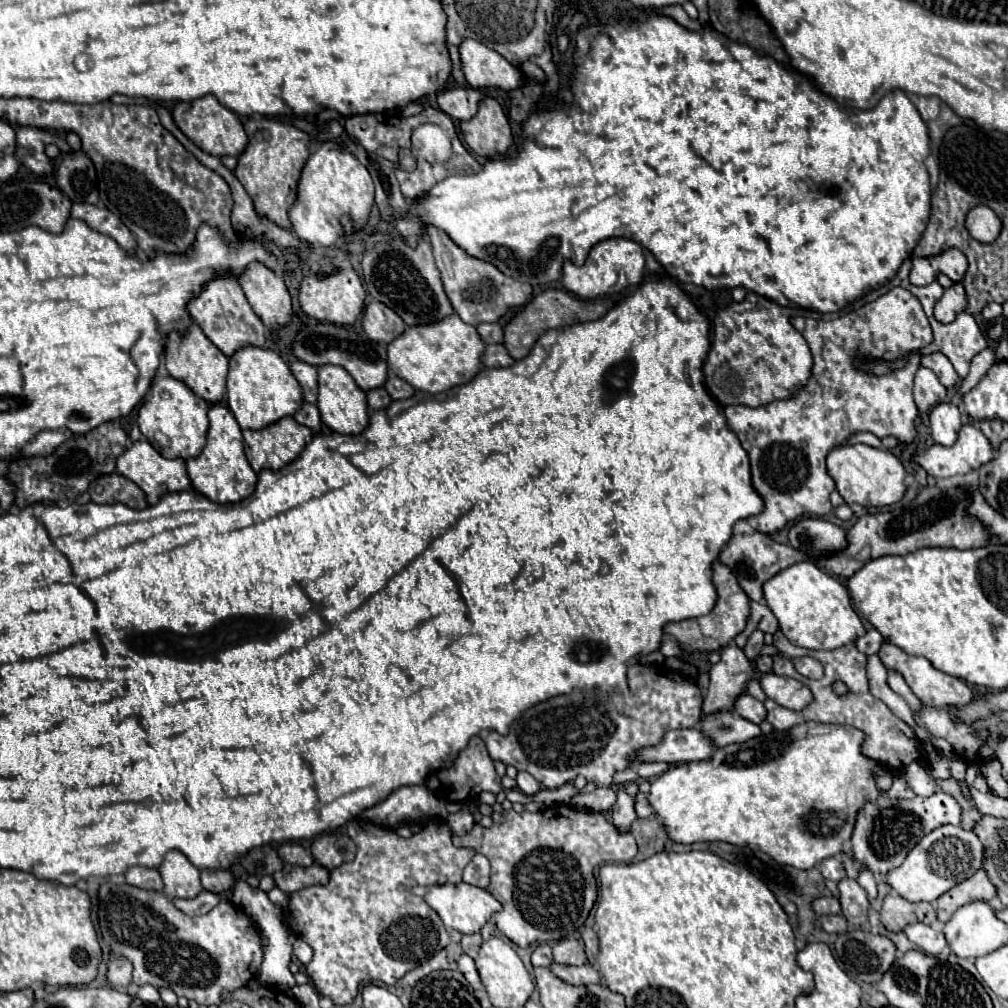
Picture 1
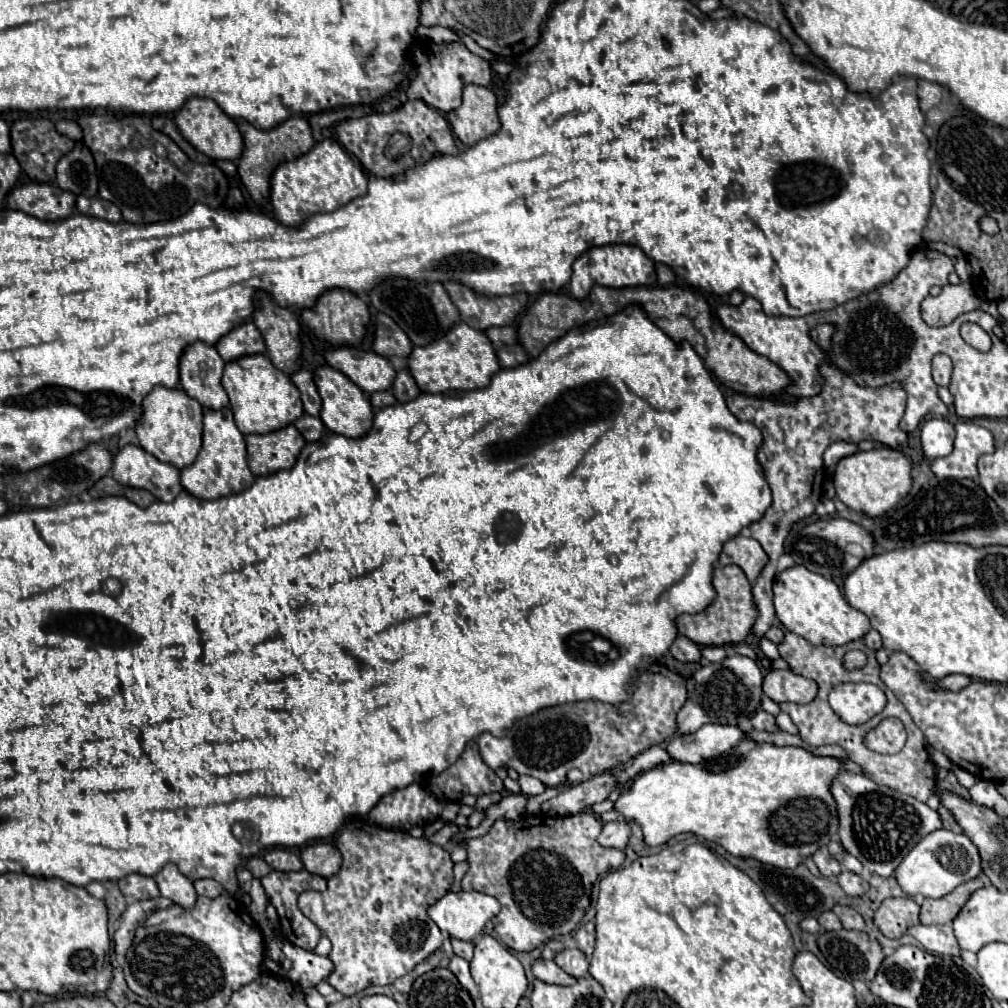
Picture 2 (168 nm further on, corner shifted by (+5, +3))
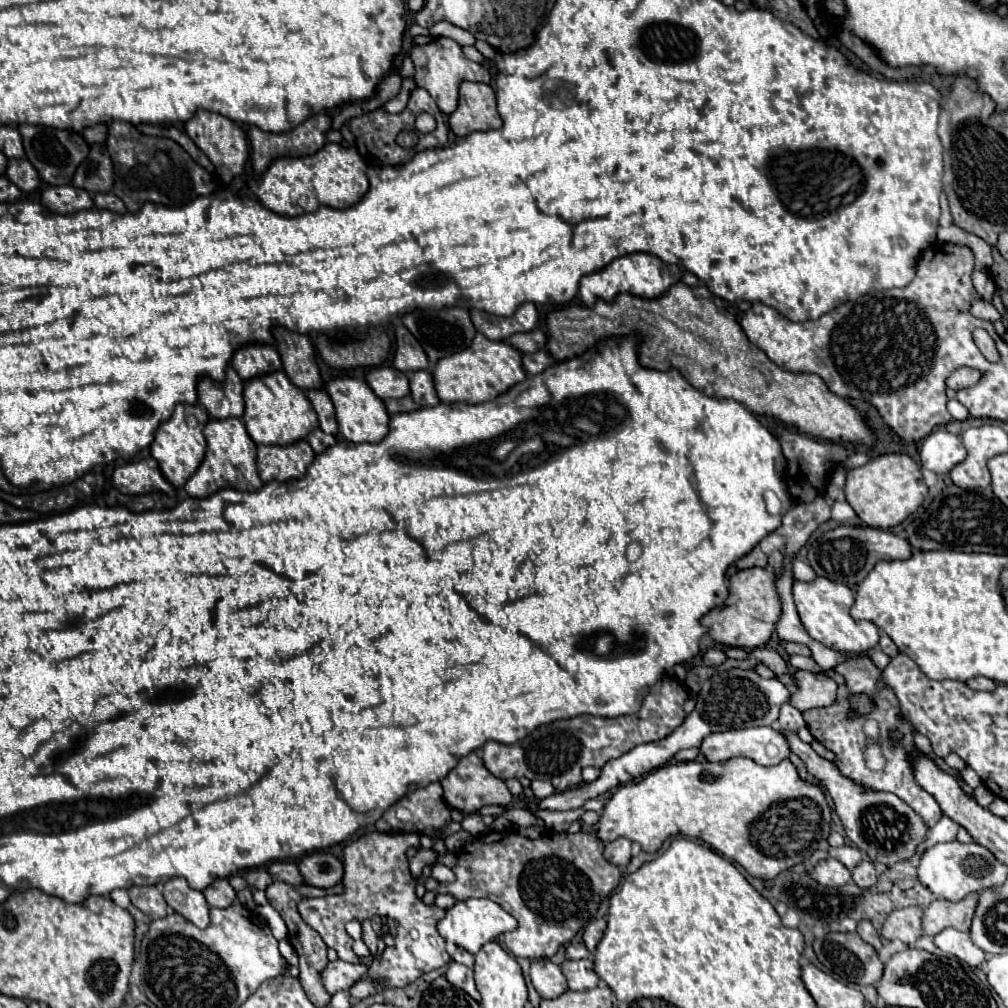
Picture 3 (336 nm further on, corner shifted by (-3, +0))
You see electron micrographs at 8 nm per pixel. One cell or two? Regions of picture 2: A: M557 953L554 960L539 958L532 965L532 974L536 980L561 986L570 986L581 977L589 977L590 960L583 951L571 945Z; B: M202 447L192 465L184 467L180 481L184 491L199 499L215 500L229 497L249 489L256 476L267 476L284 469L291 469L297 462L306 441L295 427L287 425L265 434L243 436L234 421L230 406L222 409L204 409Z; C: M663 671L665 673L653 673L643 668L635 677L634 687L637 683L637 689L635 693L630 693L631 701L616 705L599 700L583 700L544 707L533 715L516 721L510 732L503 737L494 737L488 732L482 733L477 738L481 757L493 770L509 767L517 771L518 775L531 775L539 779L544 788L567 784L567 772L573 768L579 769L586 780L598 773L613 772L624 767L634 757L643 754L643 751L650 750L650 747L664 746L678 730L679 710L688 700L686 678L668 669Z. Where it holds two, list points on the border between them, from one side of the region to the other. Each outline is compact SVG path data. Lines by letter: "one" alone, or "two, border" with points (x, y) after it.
A: two, border (553, 960), (566, 972), (577, 978)
B: two, border (245, 436), (246, 462), (248, 468), (256, 475)
C: one

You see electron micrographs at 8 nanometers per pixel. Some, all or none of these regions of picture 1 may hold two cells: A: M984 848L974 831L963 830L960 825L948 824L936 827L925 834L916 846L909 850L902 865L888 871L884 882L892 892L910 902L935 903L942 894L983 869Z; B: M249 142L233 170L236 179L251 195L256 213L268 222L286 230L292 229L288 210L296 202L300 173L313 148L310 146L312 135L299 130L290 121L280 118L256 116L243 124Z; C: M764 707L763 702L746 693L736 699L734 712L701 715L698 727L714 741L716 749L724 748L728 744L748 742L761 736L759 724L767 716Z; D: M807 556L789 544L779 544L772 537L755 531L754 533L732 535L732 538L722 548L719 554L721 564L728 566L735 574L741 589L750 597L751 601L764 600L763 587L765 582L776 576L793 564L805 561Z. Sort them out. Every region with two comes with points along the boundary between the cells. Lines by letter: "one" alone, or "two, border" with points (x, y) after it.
A: one
B: one
C: two, border (734, 711), (749, 721), (758, 724)
D: one

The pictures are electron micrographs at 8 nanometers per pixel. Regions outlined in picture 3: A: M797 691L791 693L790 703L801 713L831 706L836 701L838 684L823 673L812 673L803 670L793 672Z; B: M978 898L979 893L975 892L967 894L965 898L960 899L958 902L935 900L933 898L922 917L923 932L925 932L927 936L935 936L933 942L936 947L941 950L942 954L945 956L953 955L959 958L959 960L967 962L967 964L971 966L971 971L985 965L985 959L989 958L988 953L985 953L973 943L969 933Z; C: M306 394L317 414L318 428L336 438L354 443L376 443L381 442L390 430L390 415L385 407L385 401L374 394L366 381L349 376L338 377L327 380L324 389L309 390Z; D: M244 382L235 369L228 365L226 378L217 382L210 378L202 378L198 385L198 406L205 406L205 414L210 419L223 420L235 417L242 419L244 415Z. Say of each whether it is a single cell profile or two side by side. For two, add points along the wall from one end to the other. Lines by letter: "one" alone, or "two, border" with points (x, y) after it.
A: one
B: two, border (968, 932), (955, 927), (947, 927), (935, 936)
C: two, border (324, 389), (332, 401), (339, 437)
D: one

